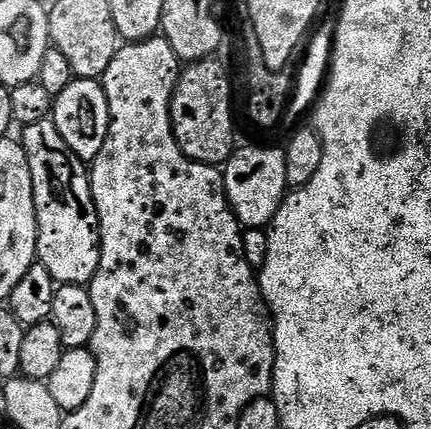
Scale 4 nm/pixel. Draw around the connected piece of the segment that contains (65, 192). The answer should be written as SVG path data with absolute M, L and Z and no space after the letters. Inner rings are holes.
M51 119L42 123L23 126L22 144L26 159L30 163L30 175L34 187L34 207L36 208L36 255L39 264L50 271L50 275L60 285L91 286L100 262L100 220L92 194L92 178L89 166L62 139L62 131Z

